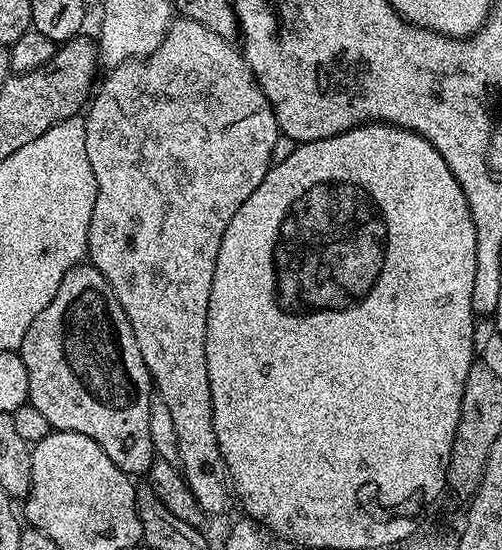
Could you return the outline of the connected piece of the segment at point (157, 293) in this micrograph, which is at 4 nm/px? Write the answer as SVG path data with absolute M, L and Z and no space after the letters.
M184 19L174 20L154 53L144 59L125 61L108 75L110 77L105 82L104 80L100 82L84 114L87 159L91 163L91 171L95 171L97 184L95 211L91 211L87 257L93 268L101 272L103 279L107 279L115 299L119 299L123 311L129 316L129 322L135 331L135 339L139 343L139 351L143 355L143 363L147 363L147 371L153 379L156 396L163 403L167 403L167 411L171 411L171 420L175 422L175 435L179 439L181 460L179 472L184 477L187 487L191 487L191 495L195 495L202 514L225 513L229 509L229 497L231 501L231 478L226 470L223 455L219 451L219 439L215 439L211 383L207 375L205 354L207 307L211 297L211 279L215 275L215 259L219 255L219 243L223 239L223 231L227 231L227 223L231 223L235 211L243 207L243 199L247 199L247 195L251 195L251 191L255 191L255 187L263 183L267 171L273 165L271 151L279 135L277 120L267 95L263 95L263 91L257 86L251 67L245 62L244 52L239 51L234 42L219 39L215 31L207 31L203 23Z

